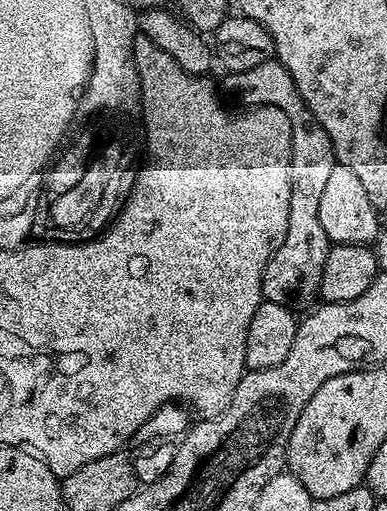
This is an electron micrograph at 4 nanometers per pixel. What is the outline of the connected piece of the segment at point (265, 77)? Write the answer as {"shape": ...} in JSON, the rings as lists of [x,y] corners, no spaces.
{"shape":[[[272,58],[257,62],[257,66],[230,73],[226,78],[228,86],[243,95],[244,105],[277,106],[277,110],[285,110],[285,118],[289,118],[291,123],[289,230],[285,230],[285,242],[277,246],[273,258],[269,258],[263,271],[263,298],[292,310],[306,309],[316,303],[321,286],[321,270],[325,270],[325,258],[332,245],[319,218],[321,193],[329,182],[329,173],[337,163],[331,139],[313,118],[309,106],[305,106],[301,94],[295,89],[293,78],[289,78],[289,72],[279,60]]]}

